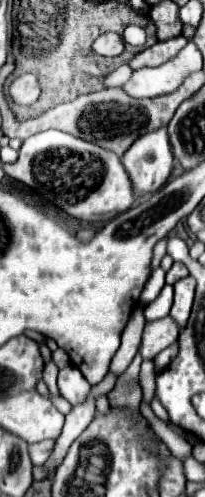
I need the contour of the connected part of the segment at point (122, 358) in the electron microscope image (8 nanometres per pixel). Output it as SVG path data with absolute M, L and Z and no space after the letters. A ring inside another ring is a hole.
M137 305L127 321L127 327L123 331L123 337L121 337L121 347L119 351L115 353L113 361L111 361L111 371L115 371L117 375L121 375L129 363L133 361L133 357L137 355L139 351L139 343L141 343L141 333L143 333L143 327L145 327L145 315L143 315L143 307Z

